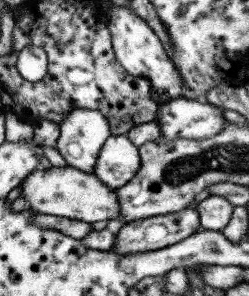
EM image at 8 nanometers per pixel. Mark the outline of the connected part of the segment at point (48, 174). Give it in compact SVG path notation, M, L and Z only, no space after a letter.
M68 165L40 168L31 170L18 185L22 198L28 202L28 208L38 214L60 216L86 223L104 219L119 221L119 204L114 189L104 186L92 173L85 173Z

